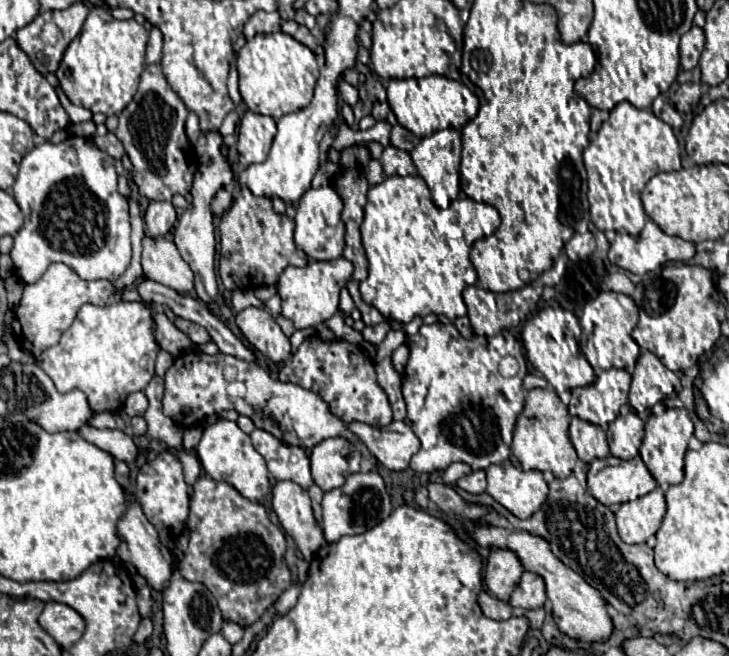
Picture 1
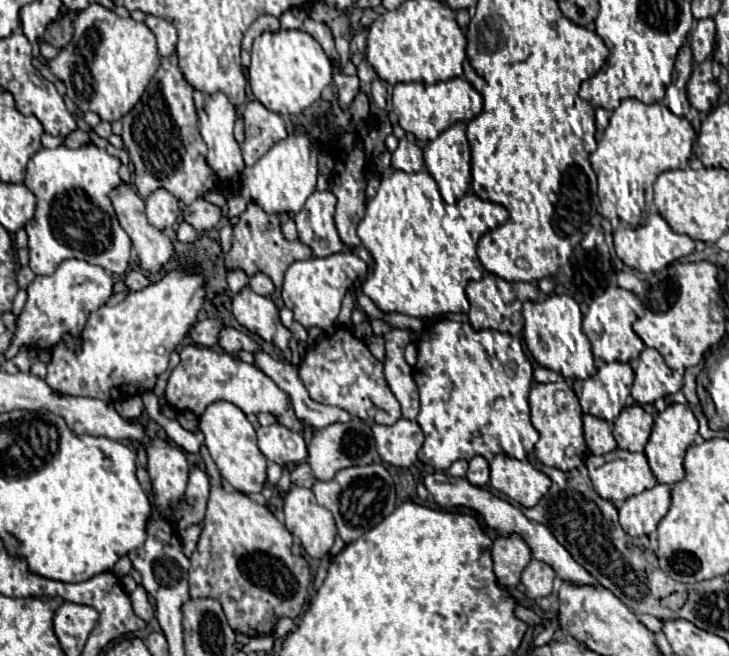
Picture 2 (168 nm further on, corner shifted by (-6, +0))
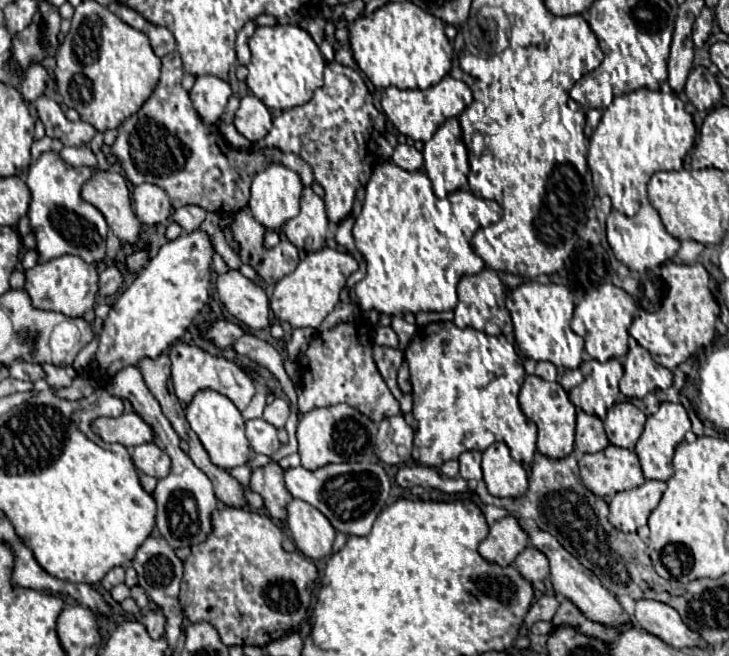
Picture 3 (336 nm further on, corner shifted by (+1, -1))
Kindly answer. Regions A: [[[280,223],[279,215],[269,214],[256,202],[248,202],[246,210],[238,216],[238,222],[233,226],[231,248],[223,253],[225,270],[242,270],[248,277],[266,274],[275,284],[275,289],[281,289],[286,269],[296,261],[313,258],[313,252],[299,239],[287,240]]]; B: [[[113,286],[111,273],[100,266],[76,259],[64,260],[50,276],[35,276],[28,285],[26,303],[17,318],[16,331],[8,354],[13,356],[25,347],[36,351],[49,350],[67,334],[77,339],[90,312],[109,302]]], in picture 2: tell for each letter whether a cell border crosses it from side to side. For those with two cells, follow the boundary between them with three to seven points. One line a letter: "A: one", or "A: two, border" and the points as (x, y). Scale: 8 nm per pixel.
A: one
B: one

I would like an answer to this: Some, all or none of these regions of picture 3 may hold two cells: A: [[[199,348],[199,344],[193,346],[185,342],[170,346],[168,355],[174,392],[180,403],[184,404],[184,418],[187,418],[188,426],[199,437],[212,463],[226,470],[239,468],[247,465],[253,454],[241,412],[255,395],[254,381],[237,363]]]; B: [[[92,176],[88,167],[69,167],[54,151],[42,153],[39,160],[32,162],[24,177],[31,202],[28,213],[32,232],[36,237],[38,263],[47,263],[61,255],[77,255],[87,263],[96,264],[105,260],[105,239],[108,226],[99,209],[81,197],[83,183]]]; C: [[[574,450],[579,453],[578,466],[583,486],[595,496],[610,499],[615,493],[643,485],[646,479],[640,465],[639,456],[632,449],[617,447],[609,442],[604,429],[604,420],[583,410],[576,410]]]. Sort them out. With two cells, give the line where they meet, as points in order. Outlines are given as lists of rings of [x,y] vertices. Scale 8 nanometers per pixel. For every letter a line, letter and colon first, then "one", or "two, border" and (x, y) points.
A: two, border (184, 404), (201, 388), (212, 388), (224, 394), (240, 412)
B: one
C: two, border (610, 444), (596, 452), (579, 455)

